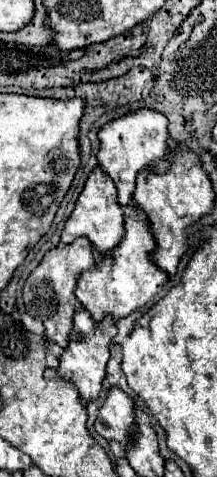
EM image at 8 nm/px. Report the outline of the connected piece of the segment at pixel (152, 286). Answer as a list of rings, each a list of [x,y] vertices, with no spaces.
[[[129,203],[125,207],[125,237],[115,249],[115,255],[103,259],[99,267],[79,277],[75,295],[95,321],[103,321],[107,315],[117,321],[135,313],[137,309],[153,301],[167,283],[167,273],[149,261],[149,253],[155,249],[155,241],[151,239],[151,233],[147,229],[149,227],[143,213],[135,211],[133,203]]]

